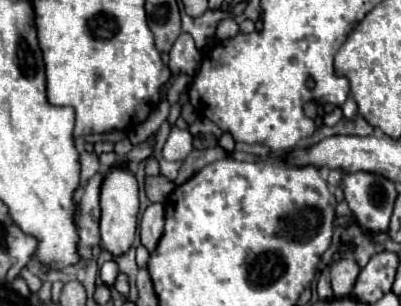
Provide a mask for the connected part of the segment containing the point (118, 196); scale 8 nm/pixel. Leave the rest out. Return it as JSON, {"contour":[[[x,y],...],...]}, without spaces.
{"contour":[[[116,167],[108,173],[102,185],[102,219],[100,219],[100,243],[114,259],[124,255],[134,241],[138,225],[138,183],[136,177],[126,167]]]}

